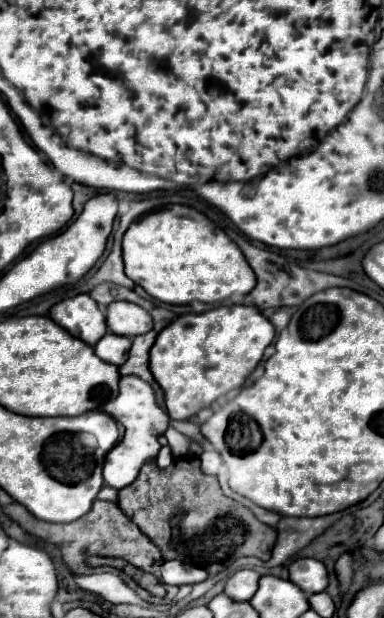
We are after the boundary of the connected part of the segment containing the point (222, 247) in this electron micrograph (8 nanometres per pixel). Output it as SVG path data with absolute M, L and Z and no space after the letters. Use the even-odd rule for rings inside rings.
M170 205L138 217L124 233L122 251L126 275L162 303L218 303L234 293L250 293L256 285L254 271L238 245L206 215L186 205Z

